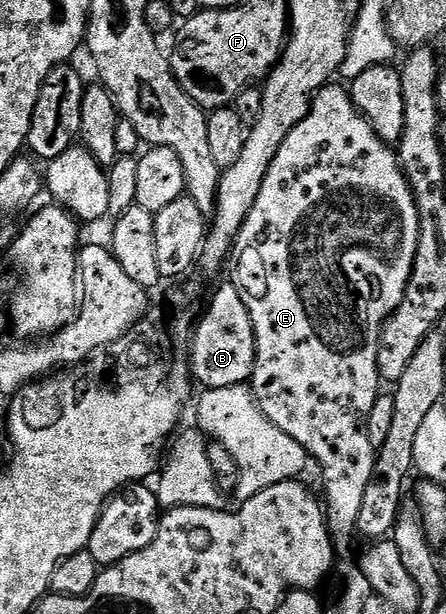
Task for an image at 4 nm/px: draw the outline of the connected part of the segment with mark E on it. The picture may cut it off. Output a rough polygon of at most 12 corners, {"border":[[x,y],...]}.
{"border":[[345,88],[236,238],[252,395],[324,478],[337,556],[420,214]]}

